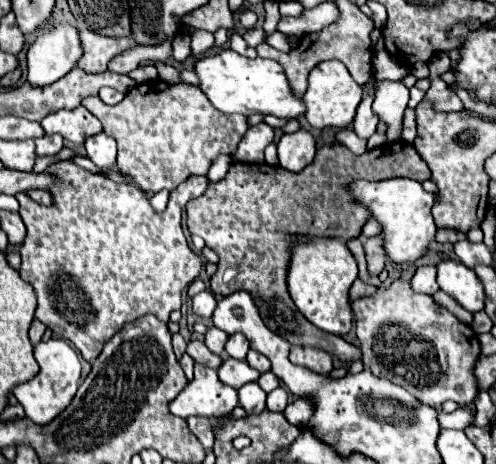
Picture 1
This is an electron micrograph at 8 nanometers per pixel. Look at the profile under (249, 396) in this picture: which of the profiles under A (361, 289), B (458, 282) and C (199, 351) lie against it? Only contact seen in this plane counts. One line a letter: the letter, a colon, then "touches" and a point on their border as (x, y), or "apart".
A: apart
B: apart
C: apart

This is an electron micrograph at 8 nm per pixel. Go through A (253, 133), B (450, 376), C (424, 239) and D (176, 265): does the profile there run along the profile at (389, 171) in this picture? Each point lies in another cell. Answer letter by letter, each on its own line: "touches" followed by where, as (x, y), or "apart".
A: touches (248, 162)
B: touches (361, 353)
C: touches (353, 200)
D: touches (197, 197)

